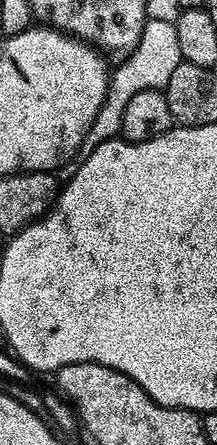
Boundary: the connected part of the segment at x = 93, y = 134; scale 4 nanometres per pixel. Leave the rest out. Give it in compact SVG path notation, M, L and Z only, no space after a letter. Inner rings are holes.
M150 17L143 25L142 35L139 38L138 45L129 52L123 63L117 70L113 70L108 82L107 95L104 103L98 111L94 124L83 139L81 154L89 155L98 147L98 145L107 140L117 138L120 135L122 125L122 116L126 111L127 102L135 94L144 92L148 88L163 90L170 81L170 76L174 73L178 65L183 62L181 50L178 44L178 33L176 24L173 20L156 19Z

